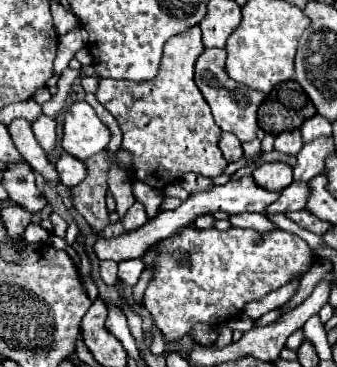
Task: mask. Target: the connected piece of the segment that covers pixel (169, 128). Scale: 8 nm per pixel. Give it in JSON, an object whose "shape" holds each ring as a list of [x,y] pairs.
{"shape":[[[191,27],[185,35],[175,35],[165,43],[157,79],[151,79],[149,83],[129,83],[125,79],[99,81],[95,97],[117,119],[123,131],[121,147],[133,157],[129,173],[131,181],[141,181],[163,191],[167,185],[181,181],[189,171],[209,179],[223,175],[227,159],[217,147],[221,129],[213,121],[211,109],[193,81],[195,61],[203,49],[199,27]]]}

